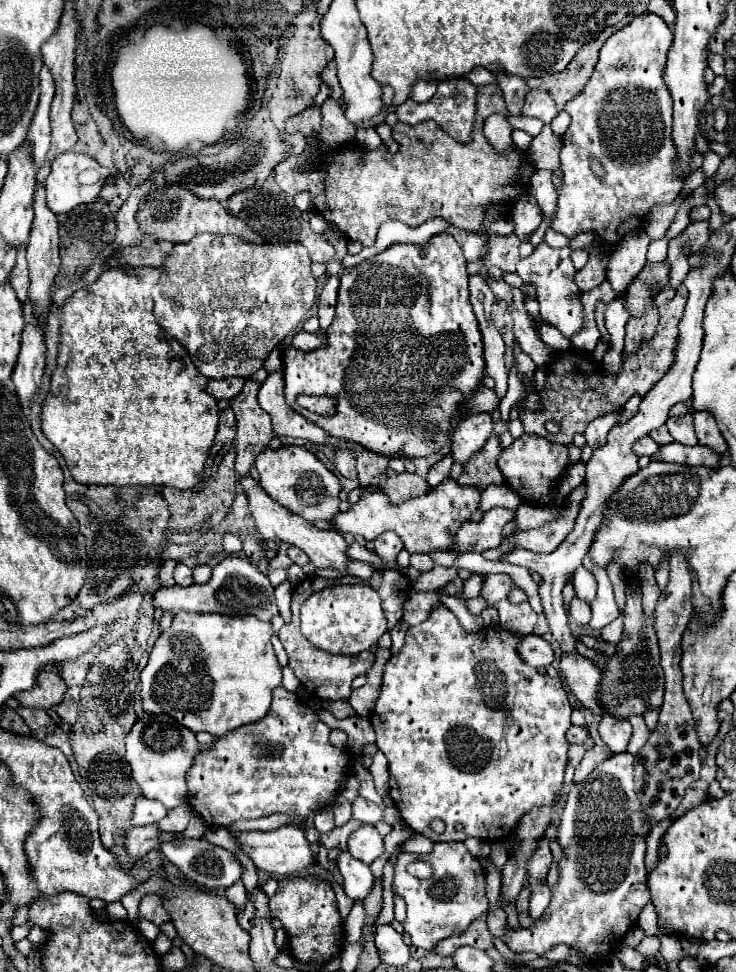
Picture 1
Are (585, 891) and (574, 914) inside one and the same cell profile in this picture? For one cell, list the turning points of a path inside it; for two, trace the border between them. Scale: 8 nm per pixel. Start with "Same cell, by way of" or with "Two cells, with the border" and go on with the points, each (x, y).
Same cell, by way of (577, 903)

